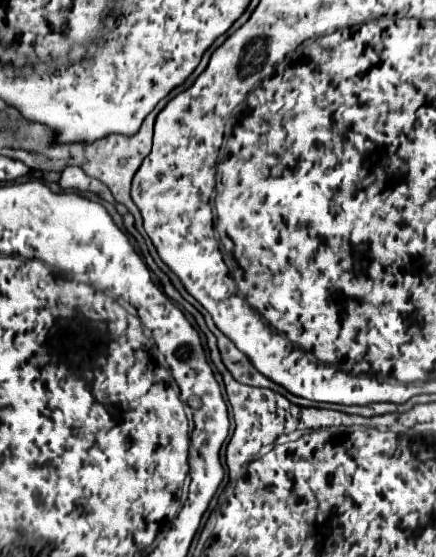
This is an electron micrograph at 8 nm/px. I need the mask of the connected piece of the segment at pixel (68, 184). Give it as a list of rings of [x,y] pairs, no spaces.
[[[66,167],[60,177],[60,187],[62,189],[78,189],[78,191],[94,191],[94,193],[102,195],[102,199],[108,199],[114,203],[110,191],[100,181],[88,177],[80,167]]]

